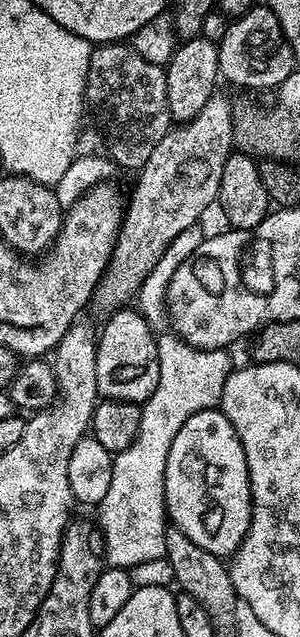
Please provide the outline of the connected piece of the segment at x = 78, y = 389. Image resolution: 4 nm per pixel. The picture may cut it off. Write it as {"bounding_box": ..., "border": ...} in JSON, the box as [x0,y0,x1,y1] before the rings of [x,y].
{"bounding_box":[16,321,99,462],"border":[[[83,321],[74,322],[53,351],[53,369],[61,395],[57,405],[50,410],[32,413],[26,419],[21,440],[16,444],[19,450],[23,450],[23,458],[31,458],[31,462],[47,462],[51,454],[67,454],[67,450],[74,450],[91,425],[99,394],[95,367],[97,330]]]}

